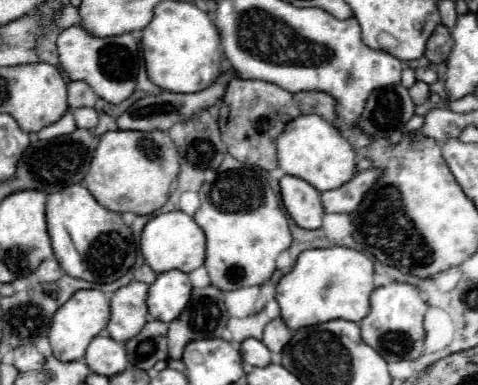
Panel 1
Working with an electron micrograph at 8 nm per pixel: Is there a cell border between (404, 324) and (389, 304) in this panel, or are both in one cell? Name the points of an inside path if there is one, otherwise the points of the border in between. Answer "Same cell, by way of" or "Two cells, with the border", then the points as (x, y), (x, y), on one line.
Same cell, by way of (396, 312)

